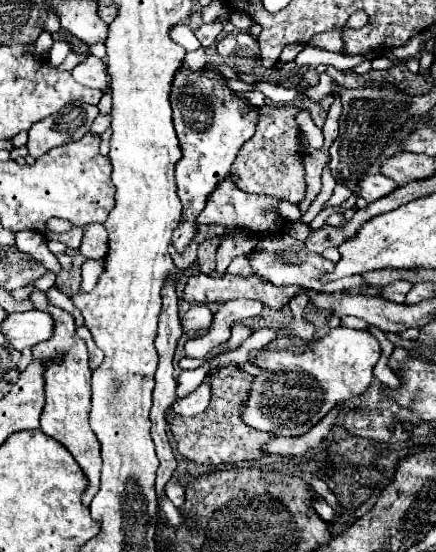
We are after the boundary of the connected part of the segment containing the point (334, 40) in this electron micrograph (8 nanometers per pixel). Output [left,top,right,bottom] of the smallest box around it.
[310,29,344,51]

